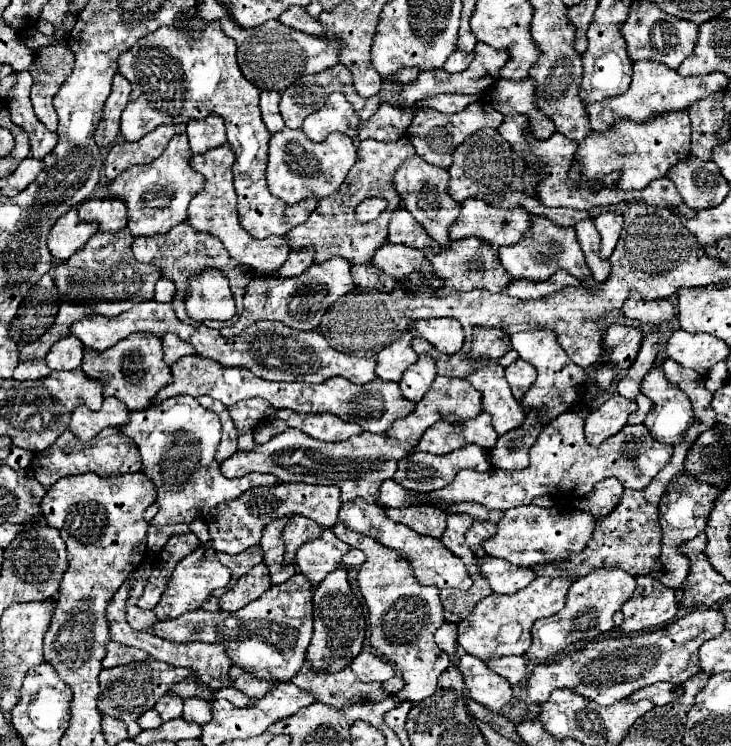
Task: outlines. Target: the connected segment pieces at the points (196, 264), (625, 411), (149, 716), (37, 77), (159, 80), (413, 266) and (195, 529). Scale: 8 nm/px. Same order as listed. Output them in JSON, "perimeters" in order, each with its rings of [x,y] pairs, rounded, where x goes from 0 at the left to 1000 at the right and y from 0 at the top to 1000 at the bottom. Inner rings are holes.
{"perimeters":[[[[245,300],[239,306],[234,306],[228,314],[212,314],[212,316],[190,316],[185,319],[182,324],[182,340],[187,346],[187,351],[204,351],[204,354],[212,354],[220,359],[220,373],[226,375],[234,375],[242,386],[234,408],[242,418],[242,424],[253,432],[261,432],[264,429],[250,418],[245,416],[248,410],[248,397],[245,391],[253,391],[253,378],[256,378],[256,365],[269,365],[272,359],[280,359],[280,357],[291,357],[291,359],[300,359],[311,367],[313,378],[316,378],[316,389],[319,389],[319,397],[321,397],[321,405],[324,405],[324,424],[332,421],[332,394],[335,394],[335,386],[341,381],[341,375],[349,370],[349,362],[343,357],[335,357],[335,354],[327,354],[321,349],[313,346],[311,335],[305,332],[305,327],[286,316],[286,314],[278,314],[278,311],[269,311],[269,308],[261,308],[259,300]]],[[[844,528],[836,531],[830,539],[825,539],[817,550],[811,550],[803,558],[800,590],[808,598],[819,598],[828,587],[844,582],[858,568],[858,558],[869,550],[871,544],[866,536],[850,534]]],[[[207,949],[207,952],[201,952],[198,957],[193,957],[190,960],[190,973],[196,976],[196,979],[204,979],[204,976],[218,976],[223,971],[223,965],[218,962],[218,957],[212,954],[212,949]]],[[[92,59],[78,62],[62,62],[48,72],[48,80],[40,91],[45,102],[45,121],[42,121],[42,137],[48,145],[51,158],[70,174],[78,174],[78,153],[73,145],[73,129],[78,126],[83,110],[97,99],[100,94],[100,70],[92,64]]],[[[272,13],[264,16],[264,27],[256,38],[223,35],[215,43],[196,48],[176,70],[163,75],[163,97],[179,110],[176,139],[166,153],[166,180],[171,188],[185,190],[220,166],[256,166],[261,158],[280,158],[286,150],[300,153],[308,161],[313,193],[321,204],[319,239],[330,303],[354,322],[371,314],[387,316],[423,292],[434,268],[420,265],[417,271],[393,276],[387,268],[368,260],[363,225],[371,180],[357,161],[354,118],[330,99],[321,67],[321,54],[308,48],[300,27],[283,29],[275,24]],[[267,40],[275,43],[272,51],[264,48]],[[278,51],[286,51],[289,56],[280,56]]],[[[527,324],[513,338],[513,346],[508,349],[508,354],[518,357],[518,362],[538,370],[540,375],[560,373],[570,362],[570,365],[581,367],[584,381],[590,381],[595,386],[603,383],[601,373],[595,370],[590,354],[579,346],[579,340],[573,335],[568,335],[568,332],[560,332],[560,330],[540,330],[540,327]]],[[[269,697],[269,700],[259,702],[259,710],[275,724],[278,732],[289,732],[289,718],[286,718],[286,713],[283,713],[283,702],[280,702],[280,700]]]]}

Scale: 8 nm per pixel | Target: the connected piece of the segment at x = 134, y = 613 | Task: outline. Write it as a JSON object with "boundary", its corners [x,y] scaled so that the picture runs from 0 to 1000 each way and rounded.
{"boundary":[[[174,804],[174,834],[190,847],[207,847],[207,839],[215,834],[215,828],[207,818],[193,818],[187,804]]]}

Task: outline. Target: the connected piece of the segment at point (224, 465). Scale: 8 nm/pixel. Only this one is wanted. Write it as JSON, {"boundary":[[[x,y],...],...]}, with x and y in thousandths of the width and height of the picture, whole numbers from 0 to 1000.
{"boundary":[[[598,504],[592,509],[590,523],[584,523],[584,528],[570,542],[568,555],[543,563],[532,574],[529,584],[497,579],[472,592],[442,592],[425,587],[423,582],[415,582],[412,576],[398,574],[373,584],[363,595],[349,595],[343,606],[324,603],[319,614],[302,619],[302,635],[311,641],[327,641],[343,633],[368,633],[376,635],[384,646],[458,649],[466,654],[469,673],[477,673],[483,668],[499,668],[502,673],[513,673],[521,646],[538,641],[543,630],[543,619],[565,603],[568,592],[573,592],[576,582],[590,568],[595,568],[603,560],[620,568],[631,568],[636,563],[650,560],[650,555],[655,552],[658,552],[658,525],[653,525],[639,509]]]}

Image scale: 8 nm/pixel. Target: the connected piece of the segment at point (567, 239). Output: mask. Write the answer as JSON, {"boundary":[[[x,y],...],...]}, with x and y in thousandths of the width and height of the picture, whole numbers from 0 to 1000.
{"boundary":[[[726,290],[726,308],[718,314],[718,319],[702,330],[683,332],[680,340],[683,340],[683,349],[685,349],[688,359],[694,362],[694,367],[699,367],[699,373],[705,373],[705,375],[713,375],[713,373],[729,375],[729,378],[748,375],[751,370],[756,370],[762,365],[762,359],[776,362],[778,367],[784,367],[792,375],[803,375],[808,370],[808,362],[800,354],[800,343],[792,332],[787,308],[762,303],[743,290]]]}

